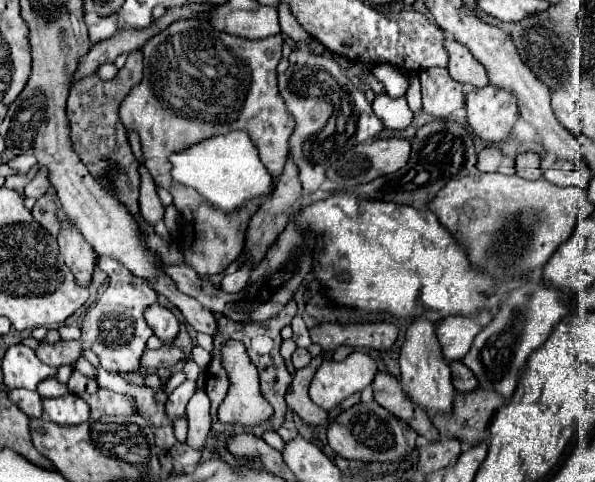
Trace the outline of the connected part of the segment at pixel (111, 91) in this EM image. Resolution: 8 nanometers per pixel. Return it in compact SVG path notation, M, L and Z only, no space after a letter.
M141 51L131 53L125 67L119 69L117 77L113 81L101 81L97 75L77 81L71 87L69 99L67 99L67 117L71 123L71 139L79 139L79 157L89 169L89 173L95 177L103 189L109 193L113 191L113 197L129 209L129 213L135 217L139 227L145 233L145 241L151 249L155 249L157 255L169 255L169 247L163 245L163 241L155 235L153 227L141 217L139 211L139 173L137 173L137 161L131 153L127 131L121 125L119 119L119 105L129 95L129 89L133 89L141 81Z

